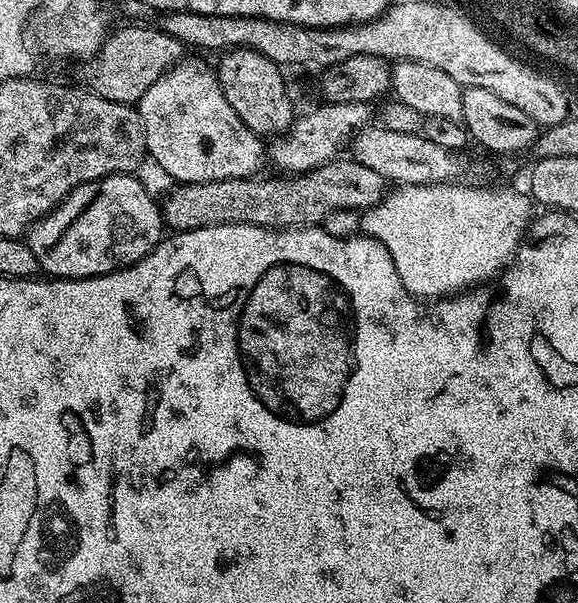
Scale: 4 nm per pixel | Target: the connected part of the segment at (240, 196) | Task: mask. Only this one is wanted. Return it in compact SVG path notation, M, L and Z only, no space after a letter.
M341 157L341 158L338 158L334 162L324 163L322 165L322 167L316 167L315 169L311 169L310 171L306 171L304 173L293 173L293 174L290 174L288 177L281 177L281 178L285 178L285 179L261 179L261 178L262 177L250 177L247 179L224 179L223 181L207 181L206 183L183 183L183 184L174 186L174 188L175 188L174 191L171 192L170 195L166 197L165 203L164 203L164 199L163 199L163 223L164 223L164 226L166 228L173 227L173 228L169 228L169 229L172 229L174 232L178 232L178 231L190 231L191 229L199 229L200 227L214 227L215 225L223 225L224 223L246 223L247 225L255 225L256 227L272 227L274 229L288 229L290 227L300 227L302 225L317 225L317 224L320 224L322 222L321 218L323 218L324 215L331 214L332 211L336 209L336 207L338 207L338 209L341 211L345 211L345 210L353 211L356 209L356 207L361 207L360 209L368 209L368 208L374 207L376 205L376 203L381 202L381 200L383 198L383 192L386 190L386 187L387 187L386 180L382 179L381 175L379 173L375 173L375 169L367 169L367 165L363 165L362 163L357 163L351 157L345 157L345 159L344 159L344 157Z

